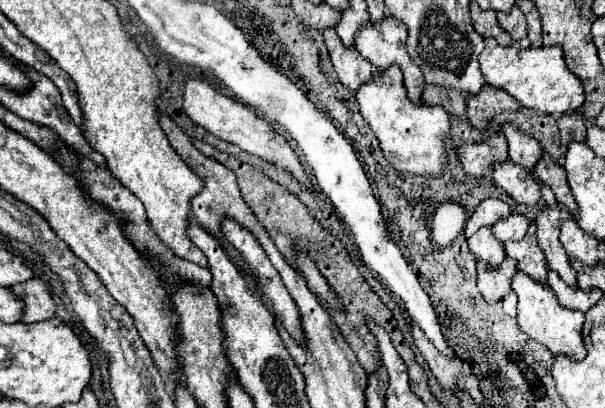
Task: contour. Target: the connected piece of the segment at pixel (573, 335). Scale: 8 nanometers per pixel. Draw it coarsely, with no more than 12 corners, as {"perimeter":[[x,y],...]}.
{"perimeter":[[516,270],[518,324],[550,352],[584,360],[584,314]]}

